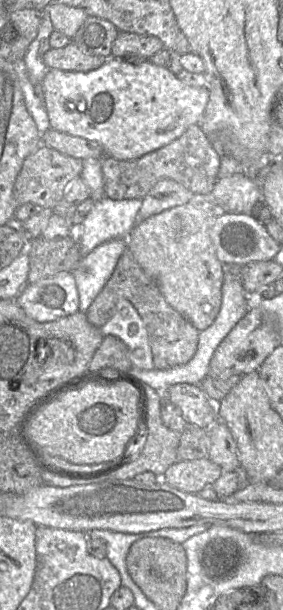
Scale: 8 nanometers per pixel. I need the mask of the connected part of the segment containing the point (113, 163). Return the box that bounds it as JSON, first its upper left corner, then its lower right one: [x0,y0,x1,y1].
[102,125,220,200]

